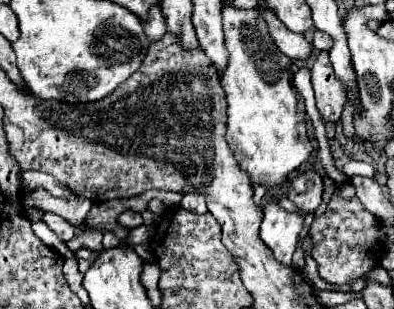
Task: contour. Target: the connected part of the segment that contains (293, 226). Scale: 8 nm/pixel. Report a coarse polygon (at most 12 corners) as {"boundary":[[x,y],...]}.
{"boundary":[[263,207],[261,241],[277,261],[292,266],[303,217],[279,207]]}

